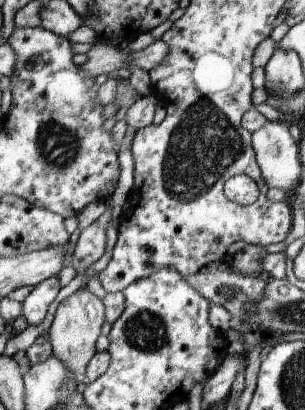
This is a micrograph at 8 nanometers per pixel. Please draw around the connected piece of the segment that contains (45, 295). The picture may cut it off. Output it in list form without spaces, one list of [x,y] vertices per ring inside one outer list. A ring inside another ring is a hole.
[[[58,276],[46,279],[45,282],[34,287],[22,305],[22,314],[28,326],[36,326],[44,321],[50,305],[62,288]]]

